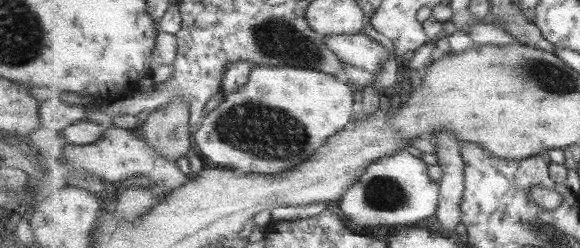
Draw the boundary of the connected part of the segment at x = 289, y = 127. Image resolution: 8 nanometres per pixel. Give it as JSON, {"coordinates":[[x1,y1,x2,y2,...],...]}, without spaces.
{"coordinates":[[255,65,249,81,204,117,201,128,192,135,200,155,217,168,243,173,277,175,307,163,327,141,353,122,357,110,351,84,338,76,315,69]]}

